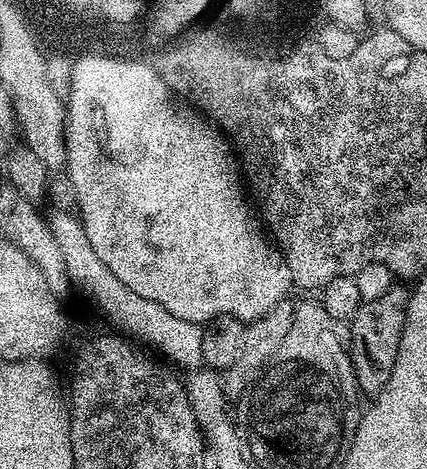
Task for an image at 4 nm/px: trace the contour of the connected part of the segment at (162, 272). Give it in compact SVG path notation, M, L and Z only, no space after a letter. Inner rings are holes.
M87 62L82 69L75 73L75 82L71 86L71 94L67 98L67 111L65 114L65 158L67 161L67 175L75 184L78 195L78 206L81 225L87 230L87 238L99 254L103 266L119 278L135 294L147 298L151 302L159 302L175 318L187 318L187 322L204 325L217 316L233 316L242 322L258 320L267 314L280 300L286 299L290 294L291 285L287 278L287 270L269 252L269 248L257 236L253 222L249 220L249 212L245 209L245 200L241 200L241 191L237 189L236 172L232 170L233 160L229 159L229 148L221 145L219 138L210 126L198 117L185 117L179 111L178 97L151 70L132 69L127 64L109 64L107 62Z

